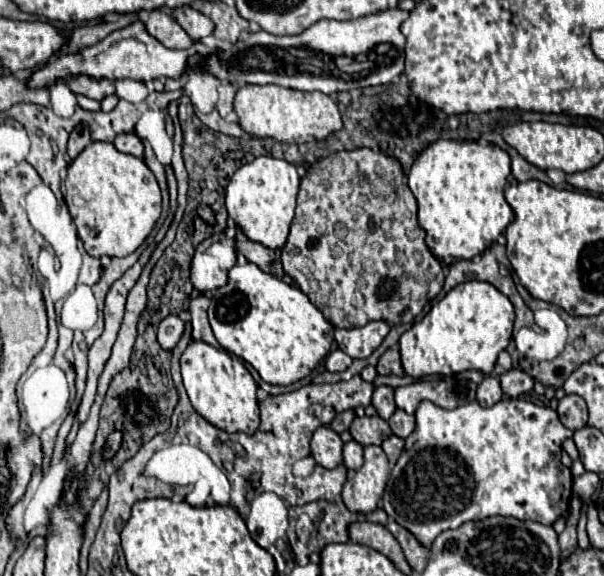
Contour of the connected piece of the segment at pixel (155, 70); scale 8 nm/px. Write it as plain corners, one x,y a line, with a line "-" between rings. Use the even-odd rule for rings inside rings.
136,20
130,26
112,32
108,38
104,38
96,46
82,50
80,54
52,58
44,68
32,72
30,86
40,88
40,86
46,86
46,84
60,80
60,78
68,80
70,76
78,76
78,74
88,74
88,76
94,76
94,78
108,78
108,80
134,78
134,80
142,80
142,82
148,82
148,80
154,80
154,78
178,78
186,72
188,56
192,56
196,52
210,54
210,52
216,52
216,50
208,48
200,42
194,42
194,46
188,48
188,50
170,50
144,30
142,20

